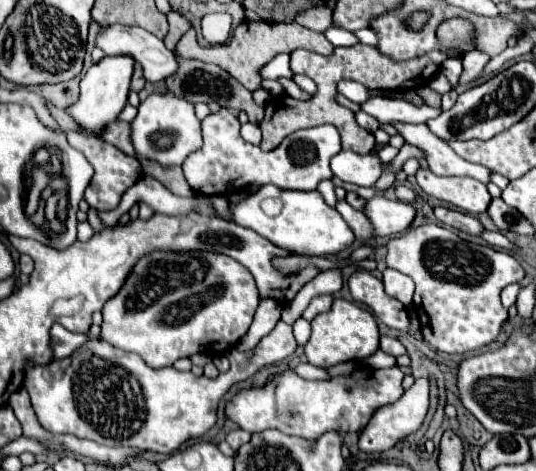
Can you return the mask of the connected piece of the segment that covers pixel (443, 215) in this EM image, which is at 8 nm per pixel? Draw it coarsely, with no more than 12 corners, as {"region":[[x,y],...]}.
{"region":[[438,206],[442,224],[478,236],[484,230],[474,216]]}

